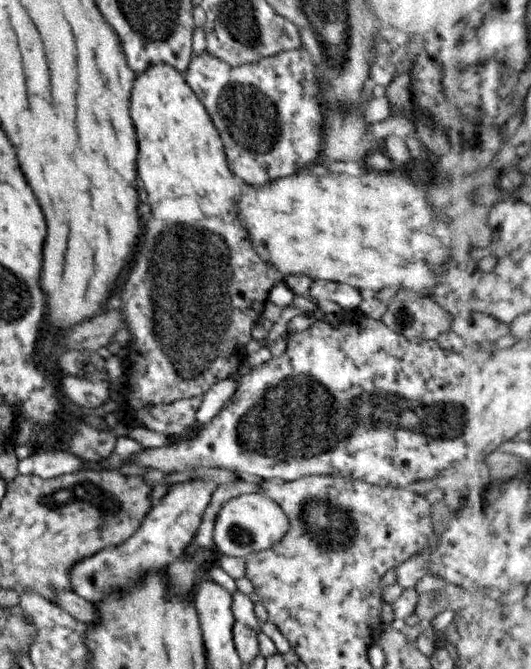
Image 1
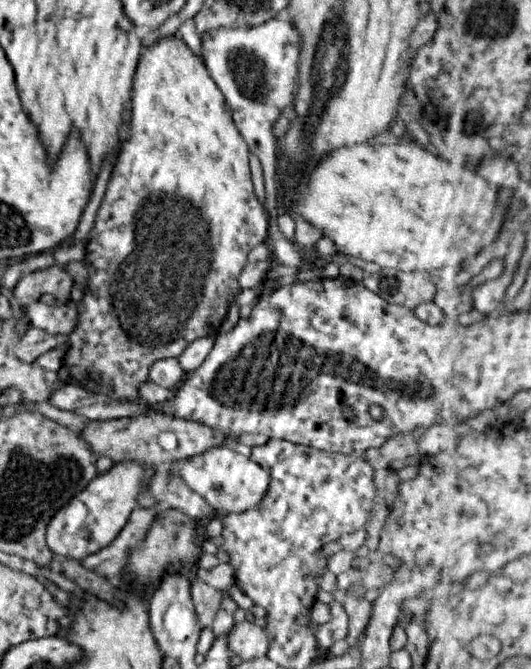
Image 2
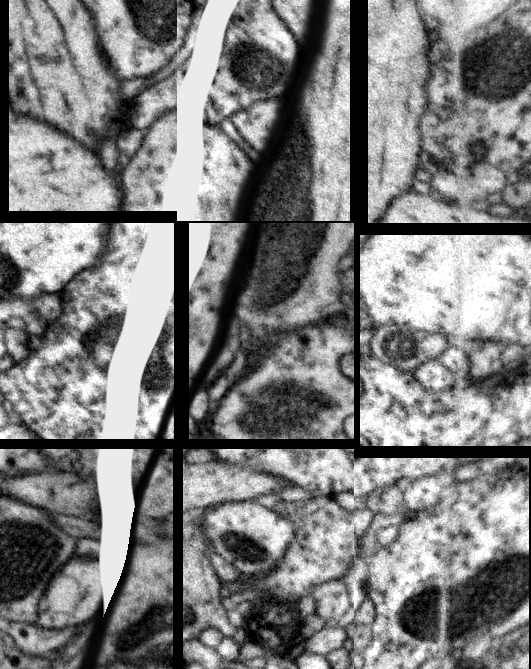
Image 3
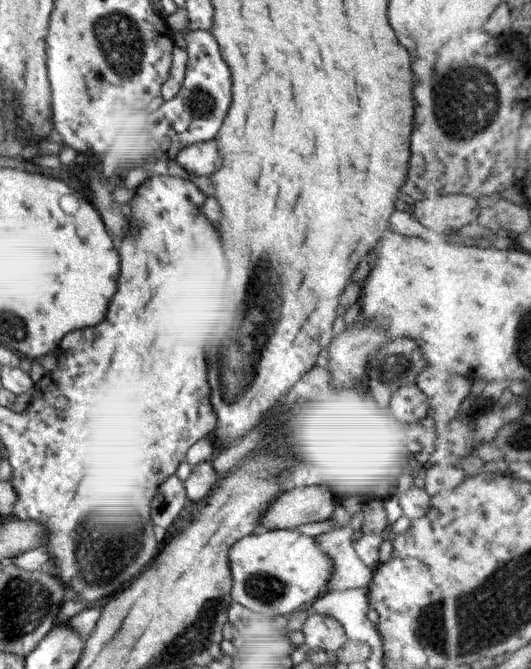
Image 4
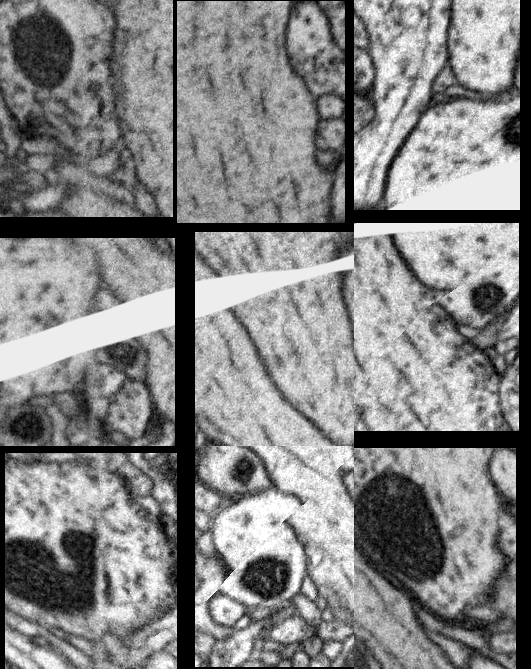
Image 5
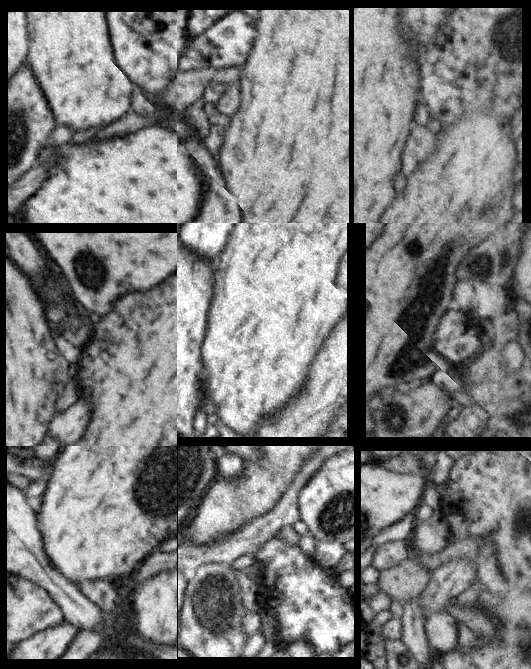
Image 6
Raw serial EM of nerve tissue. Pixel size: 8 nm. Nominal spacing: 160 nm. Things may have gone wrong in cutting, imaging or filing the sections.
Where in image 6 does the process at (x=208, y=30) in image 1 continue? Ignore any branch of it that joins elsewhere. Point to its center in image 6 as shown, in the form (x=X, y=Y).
(x=226, y=45)

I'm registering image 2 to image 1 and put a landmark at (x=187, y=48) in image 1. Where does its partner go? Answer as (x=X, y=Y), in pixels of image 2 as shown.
(x=195, y=0)

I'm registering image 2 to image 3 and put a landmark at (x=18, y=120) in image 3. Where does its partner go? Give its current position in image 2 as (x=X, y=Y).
(x=22, y=76)

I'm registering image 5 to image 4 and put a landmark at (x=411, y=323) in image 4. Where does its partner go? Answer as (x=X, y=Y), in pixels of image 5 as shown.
(x=111, y=287)

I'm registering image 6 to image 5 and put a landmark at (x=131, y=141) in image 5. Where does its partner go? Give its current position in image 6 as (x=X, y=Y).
(x=424, y=130)

